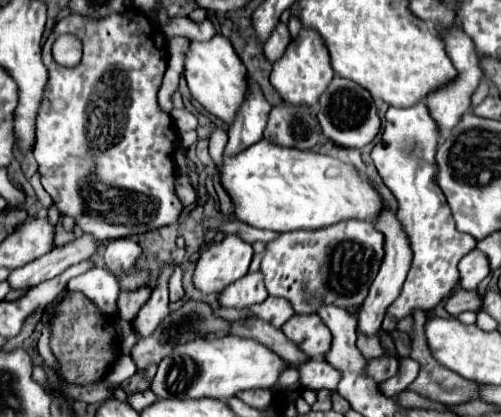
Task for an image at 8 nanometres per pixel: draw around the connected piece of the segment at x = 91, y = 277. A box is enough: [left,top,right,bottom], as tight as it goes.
[68,268,120,316]

